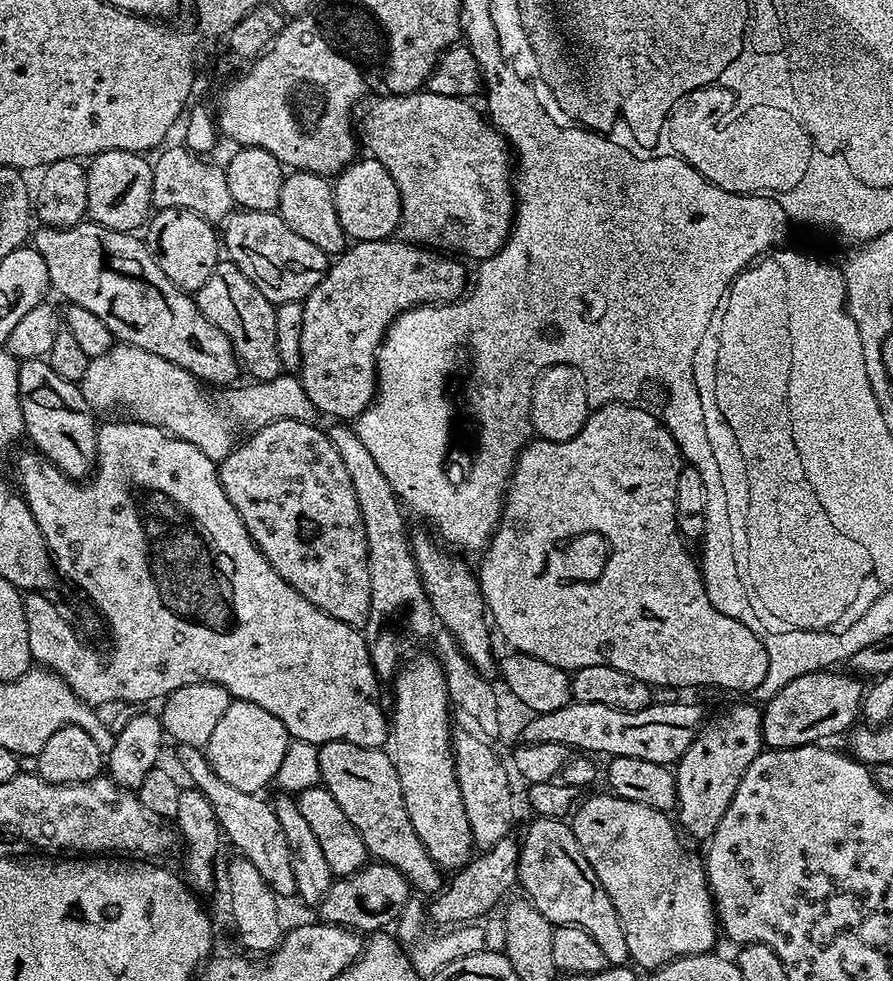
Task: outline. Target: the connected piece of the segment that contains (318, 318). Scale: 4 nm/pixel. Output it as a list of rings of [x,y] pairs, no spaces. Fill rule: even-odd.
[[[403,238],[357,240],[331,261],[322,282],[318,282],[318,286],[314,286],[314,290],[310,290],[310,294],[302,301],[304,313],[298,377],[317,413],[336,416],[332,418],[340,422],[352,422],[370,407],[378,391],[376,354],[388,329],[402,313],[412,308],[426,304],[450,304],[461,299],[469,287],[470,272],[459,262],[451,255],[409,244]]]

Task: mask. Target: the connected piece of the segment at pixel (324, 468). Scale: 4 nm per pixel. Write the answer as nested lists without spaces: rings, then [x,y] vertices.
[[[294,420],[262,426],[243,442],[237,443],[232,453],[219,462],[220,485],[222,490],[226,490],[226,498],[234,502],[234,510],[238,510],[250,538],[266,562],[278,570],[280,577],[294,586],[306,602],[318,606],[318,610],[338,618],[338,622],[346,622],[352,628],[363,629],[370,614],[366,526],[342,457],[338,450],[334,450],[334,442],[327,431],[318,427],[315,423]]]

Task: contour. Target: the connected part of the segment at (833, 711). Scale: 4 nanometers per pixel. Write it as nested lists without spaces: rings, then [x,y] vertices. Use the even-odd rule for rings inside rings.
[[[844,670],[811,672],[802,674],[802,678],[794,678],[790,686],[782,686],[782,690],[778,690],[778,694],[763,705],[765,745],[769,749],[797,748],[831,741],[828,739],[839,732],[847,733],[861,715],[860,684],[857,677]]]

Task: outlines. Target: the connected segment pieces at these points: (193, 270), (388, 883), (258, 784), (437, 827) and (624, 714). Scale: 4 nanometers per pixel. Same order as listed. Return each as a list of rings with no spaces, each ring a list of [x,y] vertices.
[[[181,208],[159,209],[146,225],[146,243],[152,250],[162,274],[174,282],[182,291],[194,294],[210,278],[214,266],[221,259],[222,244],[218,232],[207,220],[198,214]]]
[[[379,862],[365,863],[350,876],[333,879],[318,905],[319,919],[326,924],[337,924],[351,928],[357,934],[371,934],[387,929],[396,922],[400,912],[410,901],[410,885],[401,872],[394,866]]]
[[[233,699],[226,714],[222,714],[218,727],[210,733],[206,755],[218,778],[230,782],[230,786],[238,790],[260,794],[265,791],[263,788],[267,784],[275,781],[278,766],[282,766],[282,758],[286,758],[289,743],[286,726],[282,726],[274,714],[262,710],[262,706],[254,706],[254,702]]]
[[[416,654],[405,660],[400,666],[400,671],[394,677],[394,683],[396,683],[396,705],[390,708],[390,755],[394,766],[398,770],[398,782],[402,782],[402,798],[406,802],[406,814],[410,814],[410,826],[414,826],[414,834],[418,834],[422,846],[426,846],[430,858],[441,870],[448,870],[448,868],[452,868],[451,870],[459,870],[468,863],[470,859],[470,853],[468,851],[473,851],[474,845],[472,843],[470,822],[466,822],[466,806],[462,806],[462,790],[458,786],[458,778],[456,777],[456,758],[452,755],[454,727],[452,728],[452,720],[448,717],[448,708],[450,712],[448,687],[446,686],[446,678],[444,677],[444,666],[440,663],[439,659],[435,655],[420,655]]]
[[[582,702],[562,706],[562,710],[541,712],[531,717],[532,721],[524,728],[523,739],[530,744],[542,742],[558,742],[569,750],[580,754],[597,754],[601,752],[604,758],[625,756],[626,758],[642,758],[642,762],[658,762],[669,766],[675,765],[690,750],[696,740],[696,735],[706,723],[706,715],[696,704],[660,704],[653,702],[646,710],[614,710],[610,706],[598,706],[598,702]]]

